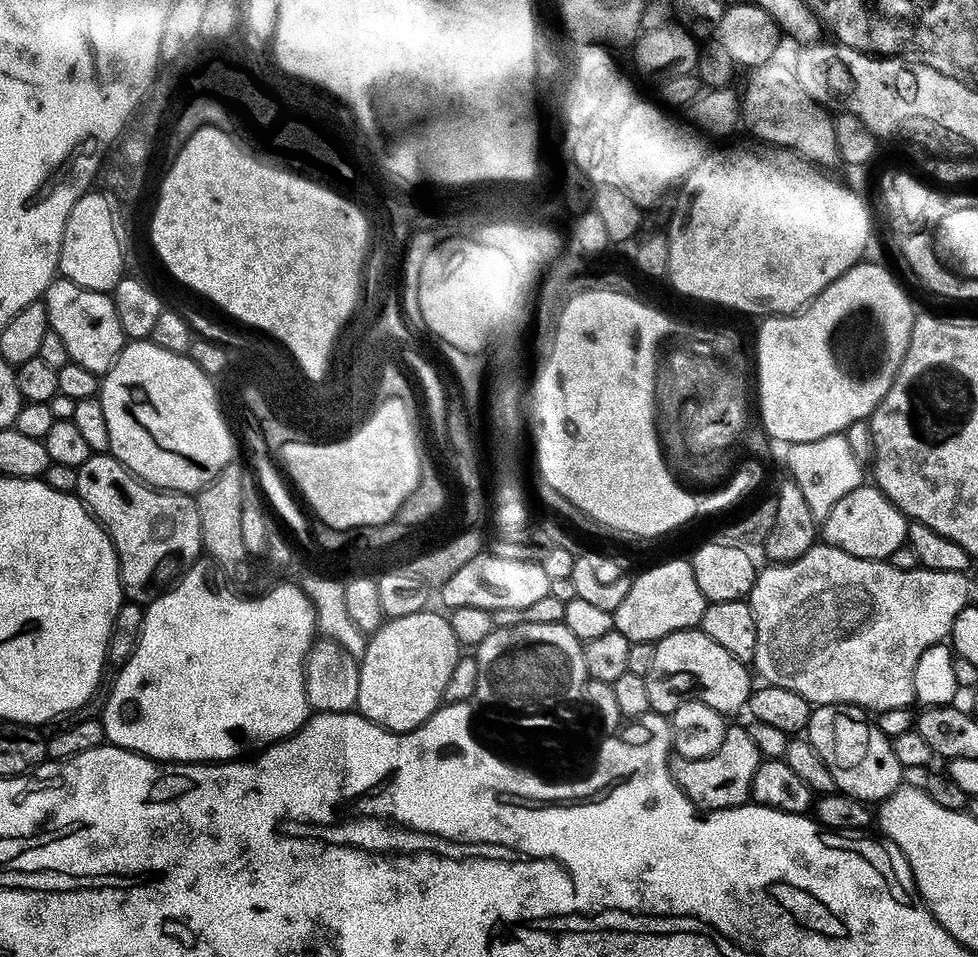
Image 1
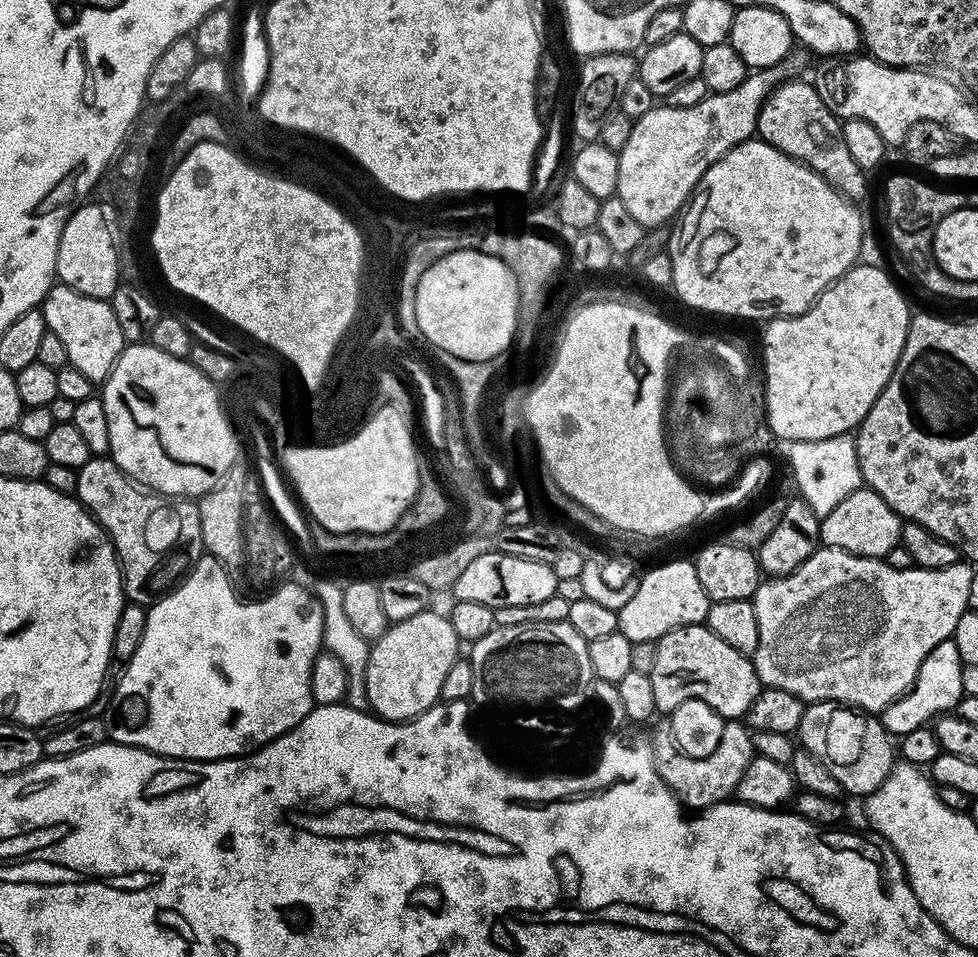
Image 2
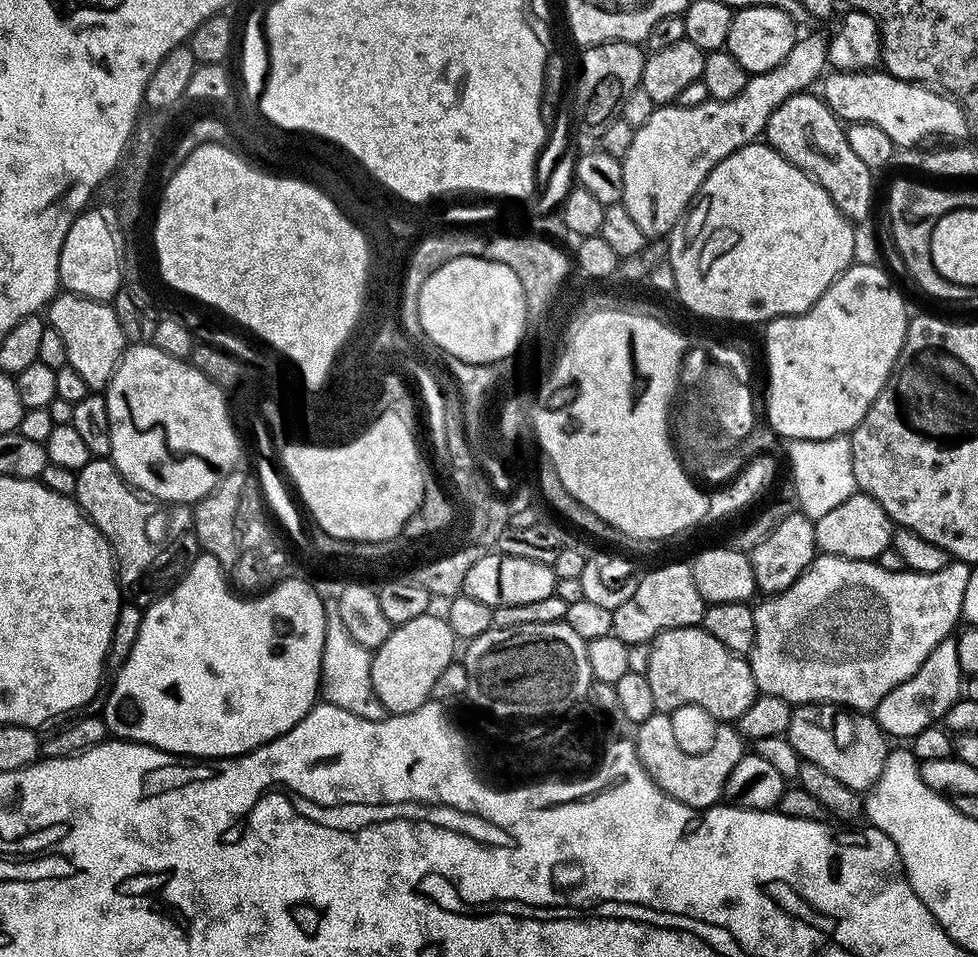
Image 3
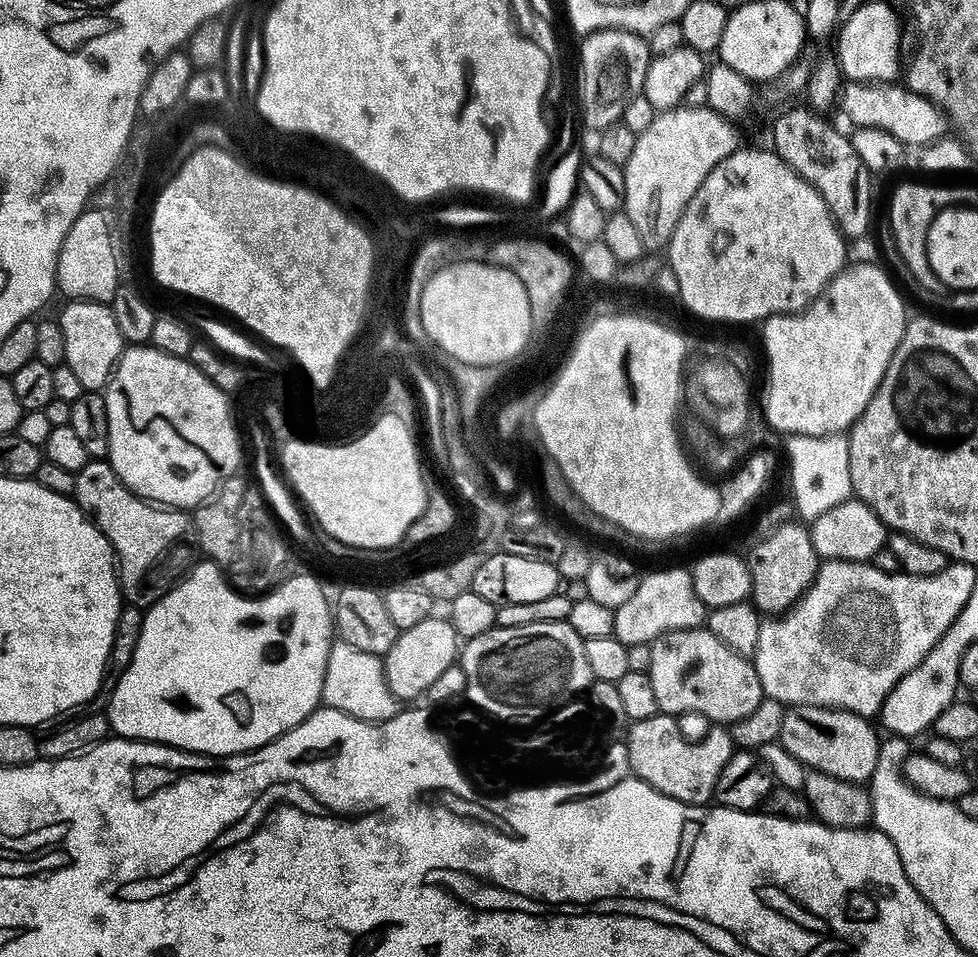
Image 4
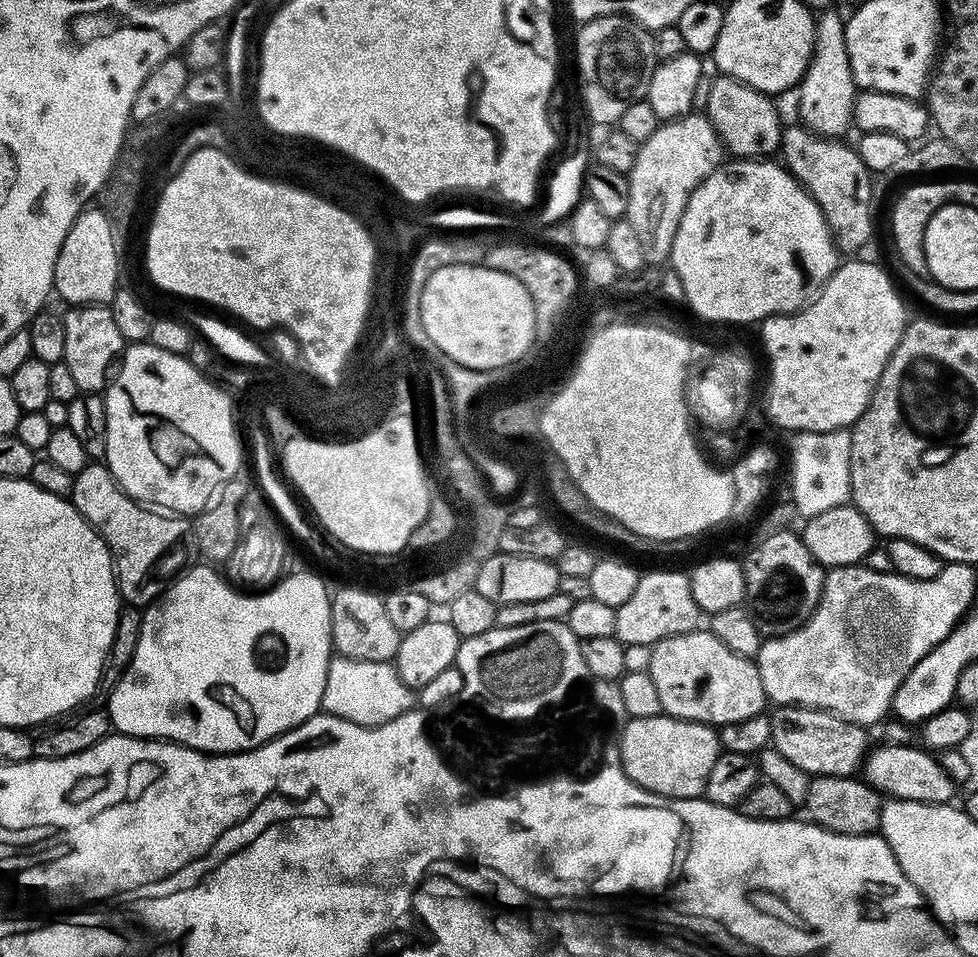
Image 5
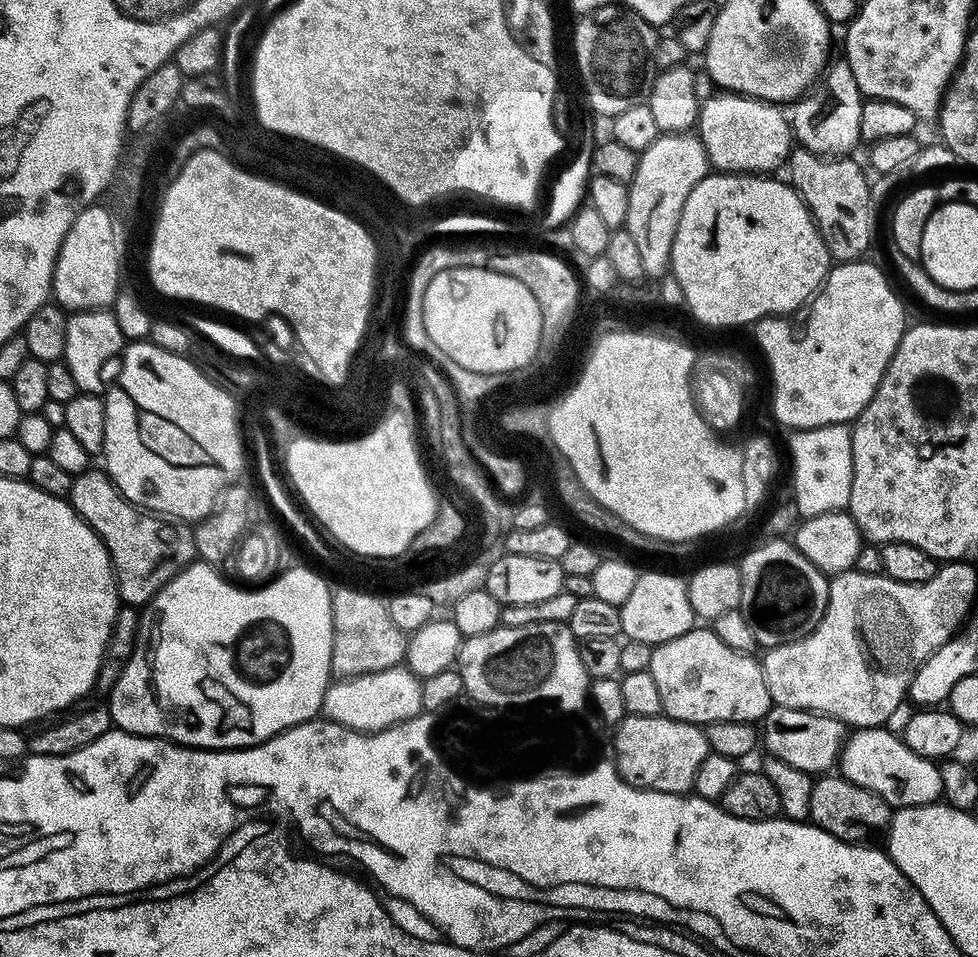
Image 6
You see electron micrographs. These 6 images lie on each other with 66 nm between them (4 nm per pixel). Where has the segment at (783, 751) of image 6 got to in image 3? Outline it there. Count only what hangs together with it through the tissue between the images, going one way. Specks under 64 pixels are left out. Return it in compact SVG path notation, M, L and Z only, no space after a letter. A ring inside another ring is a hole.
M834 704L793 707L786 735L790 746L798 750L801 761L822 766L826 774L834 774L838 782L861 794L867 793L878 782L890 751L889 737L871 715Z

